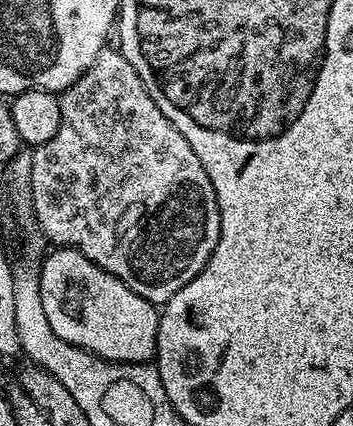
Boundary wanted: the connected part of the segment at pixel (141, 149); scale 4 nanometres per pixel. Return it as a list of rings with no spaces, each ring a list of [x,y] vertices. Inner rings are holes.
[[[106,47],[94,59],[92,66],[72,84],[69,89],[65,89],[59,94],[60,110],[62,111],[62,123],[58,131],[54,134],[54,139],[50,143],[42,143],[31,150],[32,170],[30,171],[30,208],[35,224],[39,232],[53,246],[66,249],[79,249],[86,259],[98,263],[110,275],[122,279],[130,291],[134,291],[142,299],[152,302],[160,307],[164,302],[169,301],[190,279],[194,279],[206,267],[212,252],[216,250],[216,245],[220,241],[220,208],[216,202],[216,192],[210,183],[210,175],[206,175],[206,167],[198,155],[194,155],[194,147],[186,143],[182,131],[162,115],[158,103],[150,99],[138,71],[130,67],[130,63],[124,58],[119,48]]]

